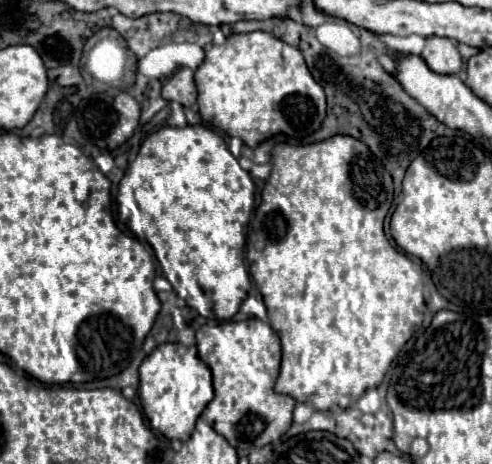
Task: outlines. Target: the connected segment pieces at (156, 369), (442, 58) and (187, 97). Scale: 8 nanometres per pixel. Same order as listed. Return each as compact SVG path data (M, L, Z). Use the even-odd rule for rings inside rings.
M180 343L158 345L140 365L140 403L142 411L150 421L150 427L168 439L190 439L190 431L202 409L214 397L212 375L206 363L198 355L190 353L188 347Z
M428 37L422 59L426 65L440 75L456 75L462 69L462 59L456 45L446 37Z
M182 67L170 79L164 81L162 97L166 101L176 101L184 107L192 107L196 103L196 85L194 85L194 71Z

